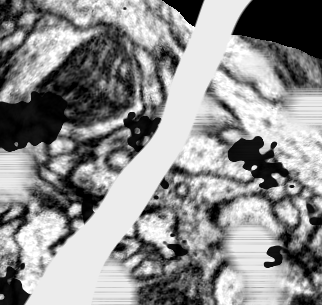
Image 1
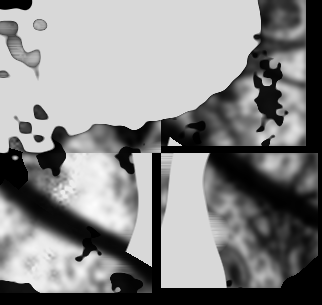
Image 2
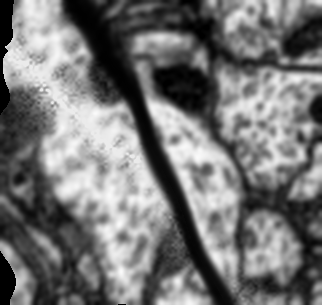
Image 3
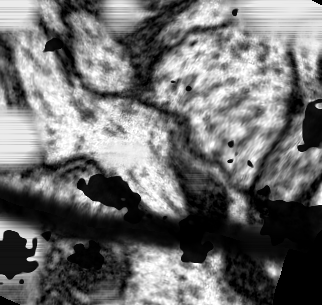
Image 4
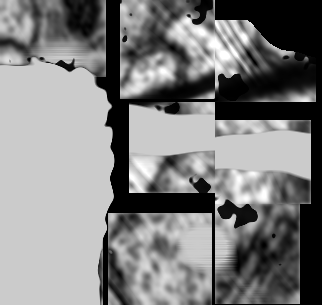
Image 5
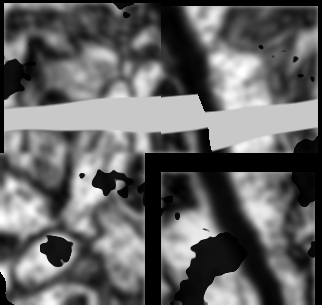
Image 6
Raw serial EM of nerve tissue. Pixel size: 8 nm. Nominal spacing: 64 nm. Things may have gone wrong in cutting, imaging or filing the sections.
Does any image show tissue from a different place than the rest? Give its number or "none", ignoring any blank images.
1

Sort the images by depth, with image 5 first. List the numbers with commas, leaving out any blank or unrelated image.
5, 6, 2, 4, 3

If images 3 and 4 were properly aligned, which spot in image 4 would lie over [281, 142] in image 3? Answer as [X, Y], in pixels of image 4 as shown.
[206, 55]

